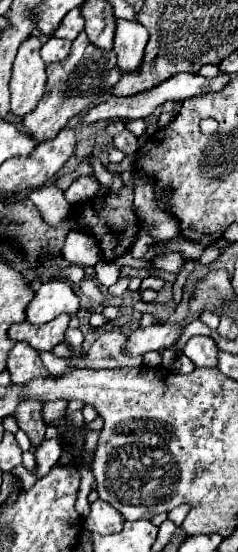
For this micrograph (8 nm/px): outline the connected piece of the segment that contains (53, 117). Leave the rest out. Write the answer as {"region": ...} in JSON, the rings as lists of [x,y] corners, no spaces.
{"region":[[[80,33],[72,41],[72,49],[70,49],[68,59],[56,63],[56,69],[46,69],[46,75],[48,75],[48,83],[46,83],[44,97],[40,99],[38,107],[22,119],[28,135],[36,143],[44,143],[44,141],[54,139],[58,135],[58,131],[64,129],[64,125],[74,115],[82,113],[84,109],[88,109],[92,105],[106,101],[110,97],[112,87],[120,81],[122,71],[116,65],[114,51],[104,51],[104,49],[94,47],[88,41],[88,37],[84,33]]]}

